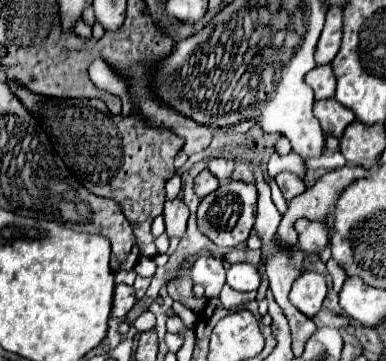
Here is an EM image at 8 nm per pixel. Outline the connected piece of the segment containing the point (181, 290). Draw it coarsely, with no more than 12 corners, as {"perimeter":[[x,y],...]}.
{"perimeter":[[175,278],[166,287],[169,296],[193,312],[201,312],[205,298],[197,300],[187,278]]}

